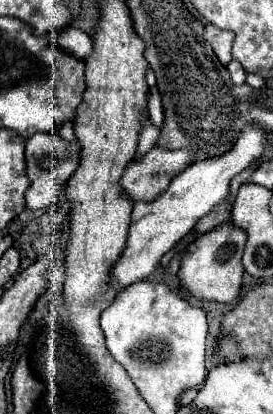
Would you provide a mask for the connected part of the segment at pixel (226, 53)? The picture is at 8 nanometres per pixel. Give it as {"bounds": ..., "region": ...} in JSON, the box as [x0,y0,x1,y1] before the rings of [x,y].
{"bounds":[205,24,233,66],"region":[[[205,24],[205,40],[213,46],[215,56],[219,58],[219,62],[223,66],[227,66],[231,62],[231,42],[233,42],[233,32],[229,30],[221,30],[213,24]]]}

